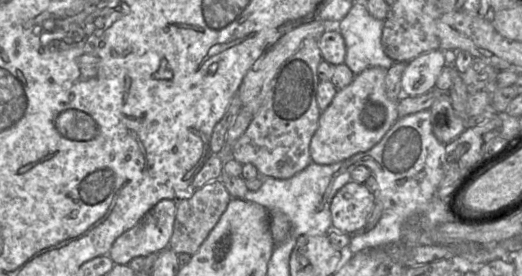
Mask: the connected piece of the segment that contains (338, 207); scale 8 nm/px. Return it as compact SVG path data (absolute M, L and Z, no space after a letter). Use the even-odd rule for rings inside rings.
M350 181L330 204L332 230L354 235L364 230L375 203L375 195L363 183Z

